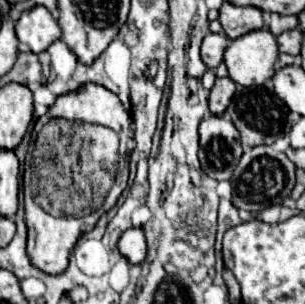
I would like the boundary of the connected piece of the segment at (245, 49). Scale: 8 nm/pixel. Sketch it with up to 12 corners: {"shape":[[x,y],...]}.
{"shape":[[269,30],[235,38],[225,50],[229,78],[261,86],[275,74]]}

